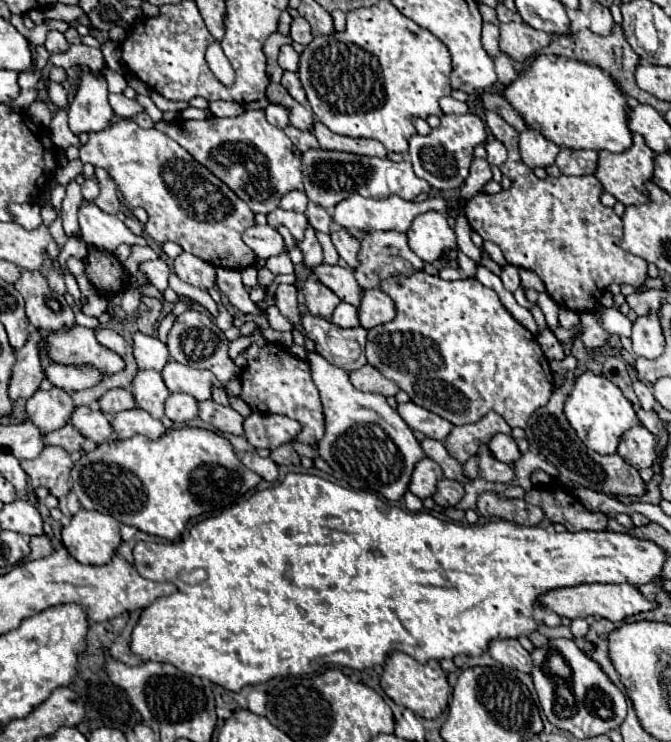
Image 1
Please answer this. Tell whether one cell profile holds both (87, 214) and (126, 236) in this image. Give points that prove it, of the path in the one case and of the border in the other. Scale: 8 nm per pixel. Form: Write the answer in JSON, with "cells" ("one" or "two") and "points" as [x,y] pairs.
{"cells":"one","points":[[107,222]]}

